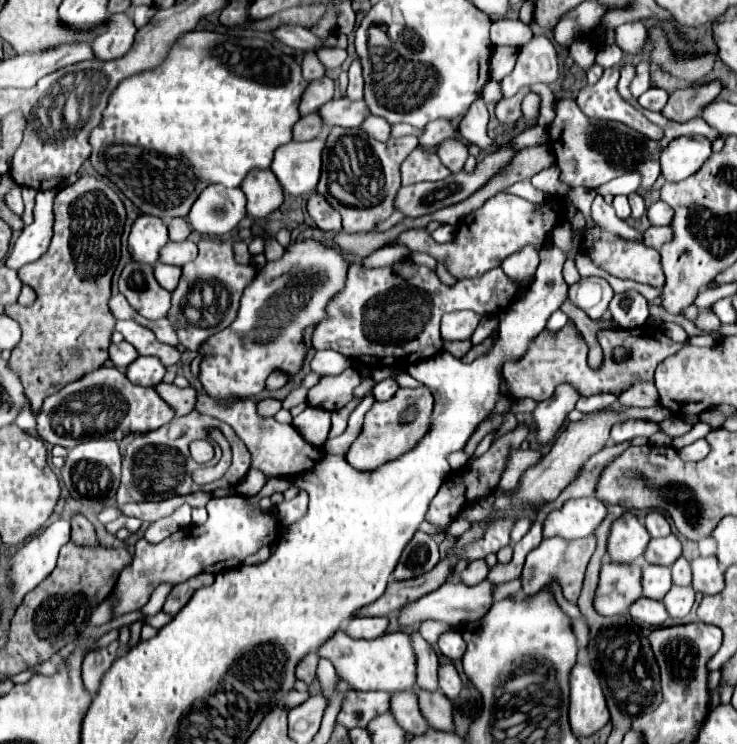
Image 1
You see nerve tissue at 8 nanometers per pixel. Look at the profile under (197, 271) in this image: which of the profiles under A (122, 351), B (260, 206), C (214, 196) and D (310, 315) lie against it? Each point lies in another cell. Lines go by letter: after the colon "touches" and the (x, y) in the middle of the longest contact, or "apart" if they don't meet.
A: apart
B: apart
C: touches (216, 237)
D: touches (235, 316)

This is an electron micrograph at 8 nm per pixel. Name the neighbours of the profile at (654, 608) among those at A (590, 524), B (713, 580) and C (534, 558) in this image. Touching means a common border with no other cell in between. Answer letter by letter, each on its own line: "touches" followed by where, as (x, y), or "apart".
A: apart
B: apart
C: apart

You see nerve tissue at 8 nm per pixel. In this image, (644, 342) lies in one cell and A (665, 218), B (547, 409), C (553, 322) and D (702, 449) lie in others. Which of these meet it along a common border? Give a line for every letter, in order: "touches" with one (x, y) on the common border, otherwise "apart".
A: apart
B: touches (558, 385)
C: touches (556, 331)
D: apart

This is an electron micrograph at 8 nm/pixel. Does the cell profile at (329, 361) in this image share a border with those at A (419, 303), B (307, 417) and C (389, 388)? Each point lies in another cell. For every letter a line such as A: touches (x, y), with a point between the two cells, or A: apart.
A: touches (338, 352)
B: apart
C: apart

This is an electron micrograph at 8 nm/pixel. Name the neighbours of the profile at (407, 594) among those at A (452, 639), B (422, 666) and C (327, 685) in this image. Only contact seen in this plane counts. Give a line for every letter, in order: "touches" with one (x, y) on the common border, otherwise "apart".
A: apart
B: apart
C: apart

